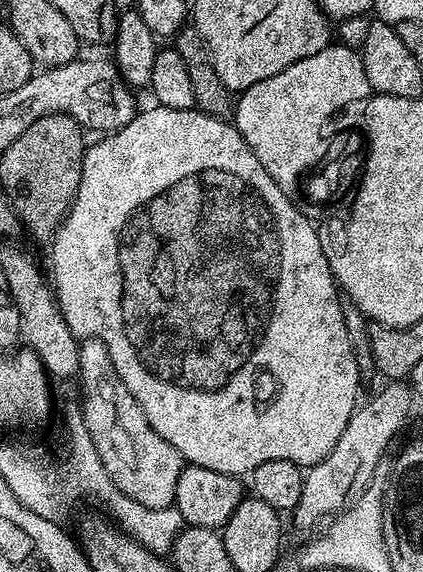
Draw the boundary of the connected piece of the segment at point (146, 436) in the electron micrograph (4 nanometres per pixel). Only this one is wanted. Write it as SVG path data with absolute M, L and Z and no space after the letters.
M94 336L82 339L79 344L79 360L81 396L85 399L83 402L80 401L79 407L91 436L91 442L95 444L95 450L103 462L103 470L107 470L111 482L118 490L127 498L139 502L139 506L174 507L175 486L179 486L179 474L183 467L179 450L175 450L175 446L171 446L171 442L167 442L163 438L159 438L159 434L155 434L151 422L147 422L147 414L143 414L139 402L135 402L131 390L127 390L127 386L123 386L123 378L119 378L119 374L111 362L111 353L102 340Z

